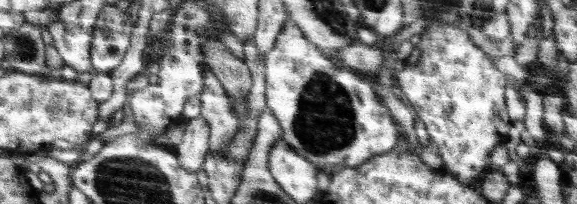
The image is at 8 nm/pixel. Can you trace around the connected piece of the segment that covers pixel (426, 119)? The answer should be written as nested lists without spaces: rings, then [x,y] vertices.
[[[428,24],[419,35],[419,41],[413,46],[413,53],[405,58],[404,68],[395,76],[396,90],[406,95],[420,120],[425,124],[432,142],[438,146],[443,160],[443,170],[451,176],[458,177],[463,184],[478,182],[487,175],[490,168],[496,168],[490,162],[490,152],[508,140],[512,120],[506,112],[504,90],[506,76],[496,70],[496,66],[486,58],[486,54],[468,38],[465,30],[454,28],[449,24]]]

